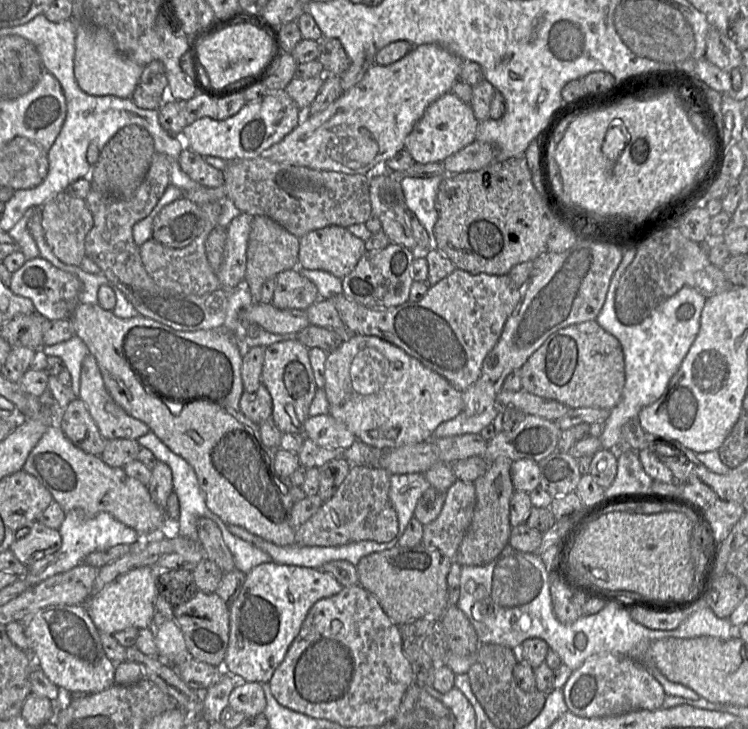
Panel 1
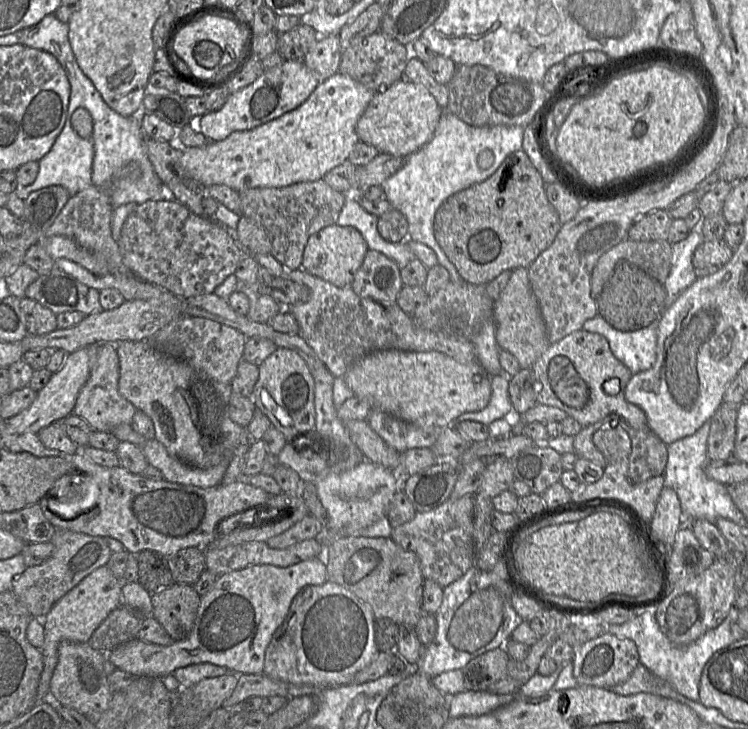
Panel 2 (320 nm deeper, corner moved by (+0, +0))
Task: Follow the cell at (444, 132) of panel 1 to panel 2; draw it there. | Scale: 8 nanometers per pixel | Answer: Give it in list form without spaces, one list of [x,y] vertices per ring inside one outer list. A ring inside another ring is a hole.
[[[402,79],[375,93],[356,124],[356,133],[359,141],[373,145],[380,153],[407,157],[431,140],[442,112],[425,86]]]

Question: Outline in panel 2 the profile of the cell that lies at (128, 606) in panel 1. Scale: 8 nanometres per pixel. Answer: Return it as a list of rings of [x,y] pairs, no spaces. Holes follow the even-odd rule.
[[[102,566],[87,575],[79,584],[66,593],[46,614],[44,625],[43,671],[37,688],[37,702],[53,702],[50,695],[50,682],[58,661],[58,648],[61,642],[87,643],[93,632],[106,617],[122,604],[123,580],[116,578],[108,566]]]

